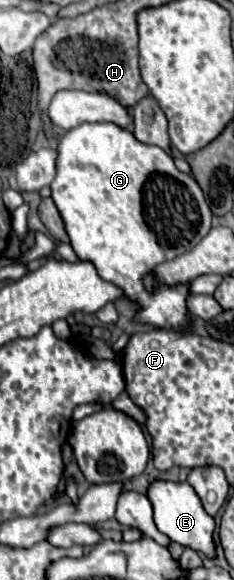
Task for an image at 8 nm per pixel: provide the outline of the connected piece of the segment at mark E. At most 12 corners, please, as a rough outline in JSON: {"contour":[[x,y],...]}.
{"contour":[[154,481],[154,523],[216,559],[214,519],[188,483]]}

